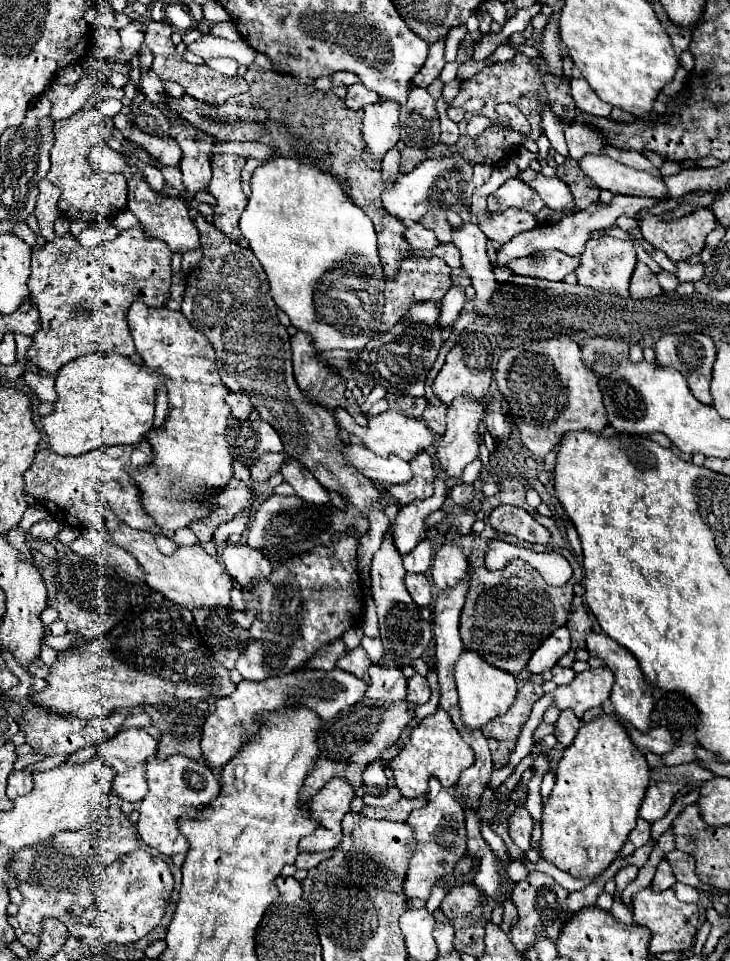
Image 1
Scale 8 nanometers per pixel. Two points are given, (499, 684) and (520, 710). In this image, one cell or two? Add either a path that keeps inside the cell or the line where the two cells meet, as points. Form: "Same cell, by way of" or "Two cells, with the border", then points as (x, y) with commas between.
Two cells, with the border (482, 729), (485, 723), (505, 714), (505, 711), (512, 705), (519, 689)

